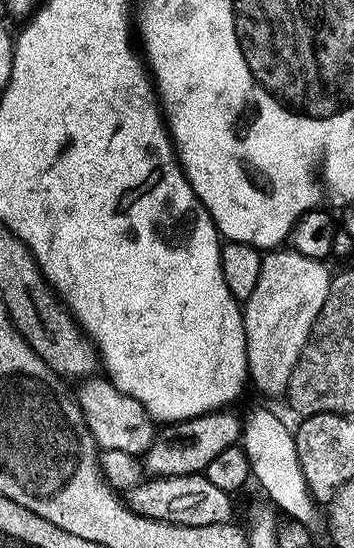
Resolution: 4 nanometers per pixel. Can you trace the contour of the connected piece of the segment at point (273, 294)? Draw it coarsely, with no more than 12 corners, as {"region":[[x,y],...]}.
{"region":[[291,247],[262,256],[243,302],[248,377],[268,397],[326,303],[333,274]]}

